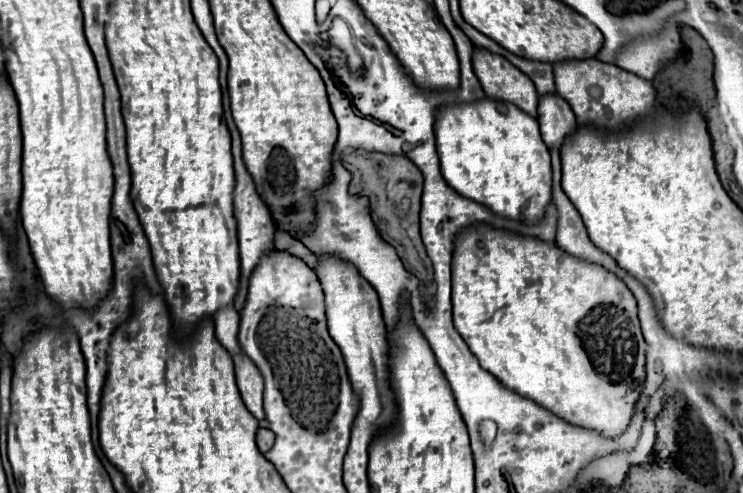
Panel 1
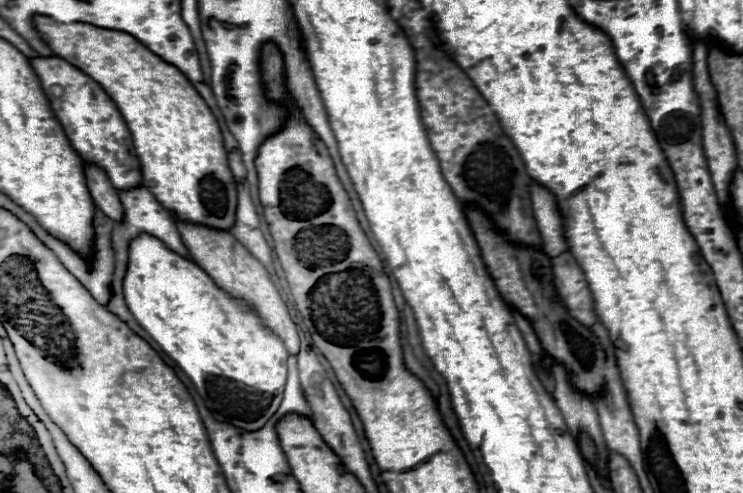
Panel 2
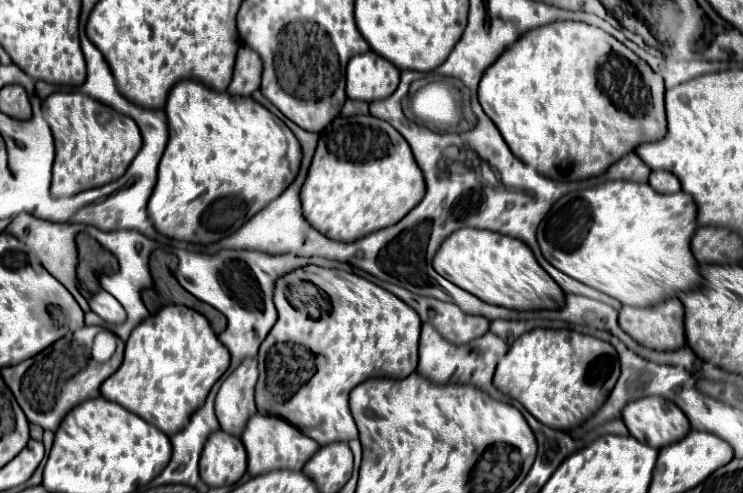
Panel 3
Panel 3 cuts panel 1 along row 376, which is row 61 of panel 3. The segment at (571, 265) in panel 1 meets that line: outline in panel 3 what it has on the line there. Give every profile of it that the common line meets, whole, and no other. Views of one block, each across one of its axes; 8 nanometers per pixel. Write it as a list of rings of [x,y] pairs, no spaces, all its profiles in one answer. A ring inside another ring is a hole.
[[[552,22],[530,30],[508,46],[484,72],[478,98],[508,148],[526,166],[552,180],[594,178],[640,144],[666,136],[664,82],[658,74],[648,78],[648,66],[634,56],[596,26]],[[610,54],[622,60],[624,72],[612,76],[616,88],[604,94],[598,88],[598,68],[608,62]]]

